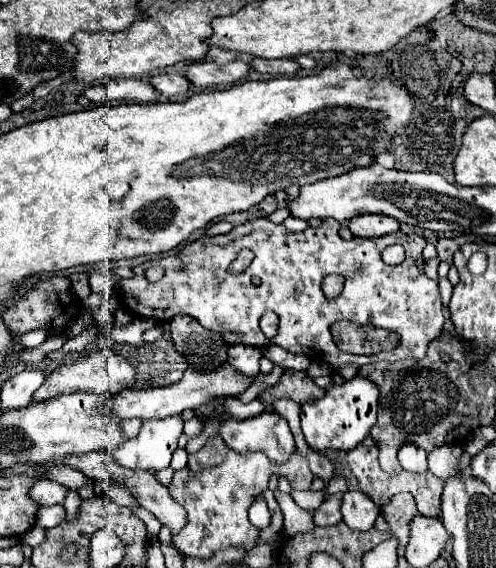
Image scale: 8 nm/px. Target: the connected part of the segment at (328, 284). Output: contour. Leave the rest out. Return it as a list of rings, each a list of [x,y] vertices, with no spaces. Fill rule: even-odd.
[[[331,274],[323,280],[322,288],[328,299],[336,298],[342,291],[345,279],[338,274]]]

